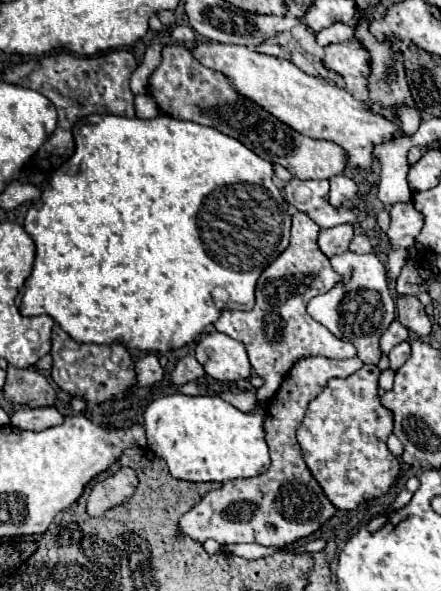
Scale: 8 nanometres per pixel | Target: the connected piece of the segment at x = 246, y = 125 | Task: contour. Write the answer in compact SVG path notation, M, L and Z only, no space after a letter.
M186 45L164 47L162 63L150 77L148 93L154 97L164 115L214 127L220 133L244 143L258 157L280 163L296 179L330 179L334 175L342 175L348 165L346 151L340 145L332 141L304 137L282 121L278 121L276 117L272 117L260 105L240 97L222 73L200 65L190 55L190 49Z

